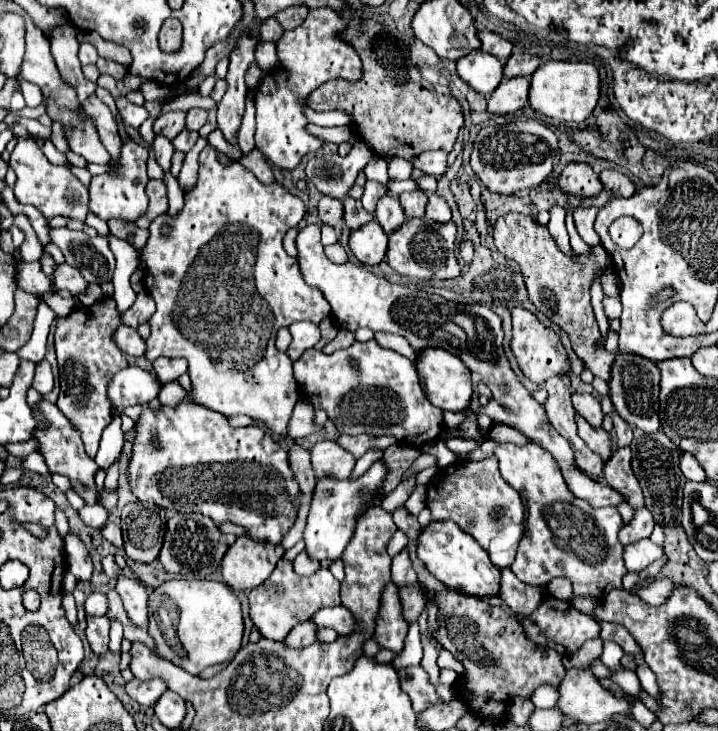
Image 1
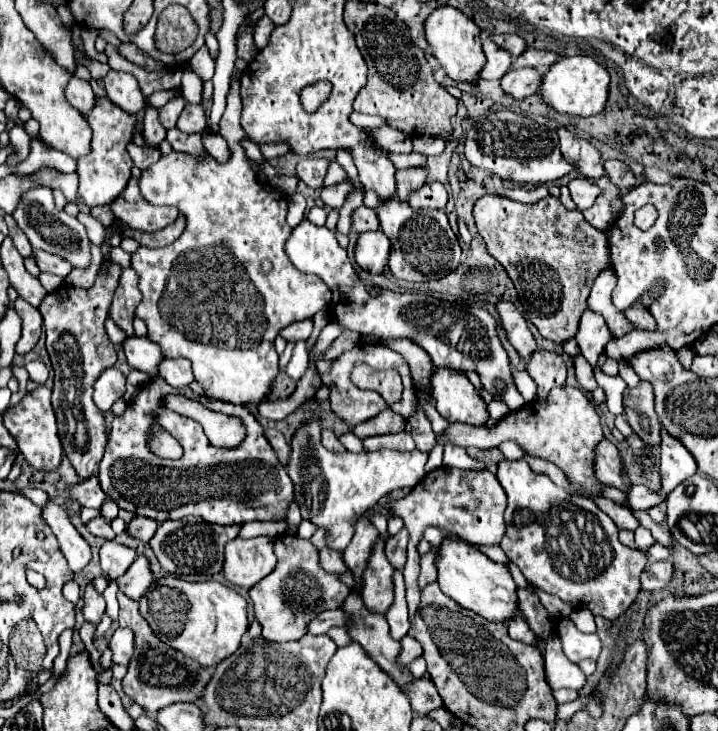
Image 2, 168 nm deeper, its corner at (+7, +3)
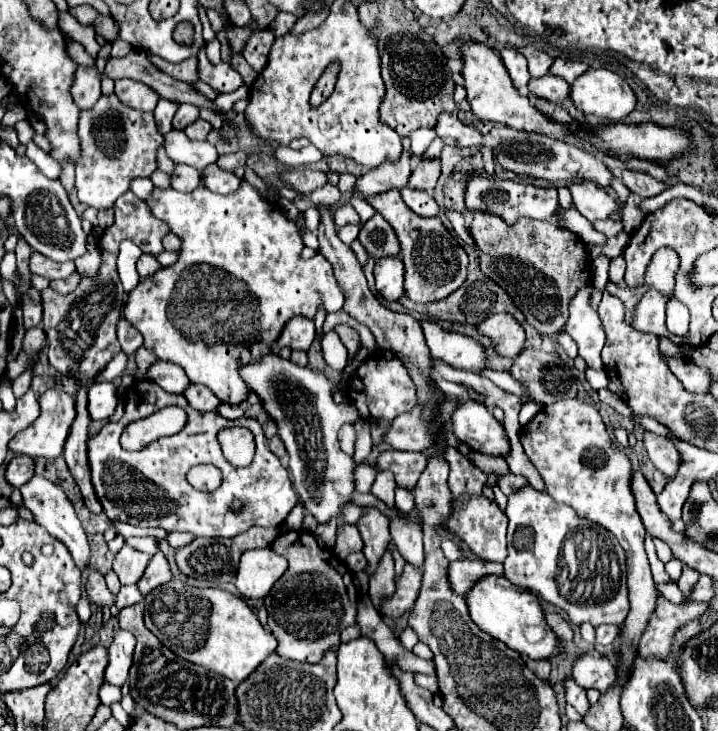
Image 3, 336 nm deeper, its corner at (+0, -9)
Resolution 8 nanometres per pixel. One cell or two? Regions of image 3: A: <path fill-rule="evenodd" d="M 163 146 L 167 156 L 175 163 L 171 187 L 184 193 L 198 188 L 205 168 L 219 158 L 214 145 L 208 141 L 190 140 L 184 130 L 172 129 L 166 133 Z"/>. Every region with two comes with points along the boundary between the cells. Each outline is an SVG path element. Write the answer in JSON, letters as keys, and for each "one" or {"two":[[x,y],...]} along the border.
{"A":{"two":[[175,163],[181,162],[190,165],[200,175]]}}

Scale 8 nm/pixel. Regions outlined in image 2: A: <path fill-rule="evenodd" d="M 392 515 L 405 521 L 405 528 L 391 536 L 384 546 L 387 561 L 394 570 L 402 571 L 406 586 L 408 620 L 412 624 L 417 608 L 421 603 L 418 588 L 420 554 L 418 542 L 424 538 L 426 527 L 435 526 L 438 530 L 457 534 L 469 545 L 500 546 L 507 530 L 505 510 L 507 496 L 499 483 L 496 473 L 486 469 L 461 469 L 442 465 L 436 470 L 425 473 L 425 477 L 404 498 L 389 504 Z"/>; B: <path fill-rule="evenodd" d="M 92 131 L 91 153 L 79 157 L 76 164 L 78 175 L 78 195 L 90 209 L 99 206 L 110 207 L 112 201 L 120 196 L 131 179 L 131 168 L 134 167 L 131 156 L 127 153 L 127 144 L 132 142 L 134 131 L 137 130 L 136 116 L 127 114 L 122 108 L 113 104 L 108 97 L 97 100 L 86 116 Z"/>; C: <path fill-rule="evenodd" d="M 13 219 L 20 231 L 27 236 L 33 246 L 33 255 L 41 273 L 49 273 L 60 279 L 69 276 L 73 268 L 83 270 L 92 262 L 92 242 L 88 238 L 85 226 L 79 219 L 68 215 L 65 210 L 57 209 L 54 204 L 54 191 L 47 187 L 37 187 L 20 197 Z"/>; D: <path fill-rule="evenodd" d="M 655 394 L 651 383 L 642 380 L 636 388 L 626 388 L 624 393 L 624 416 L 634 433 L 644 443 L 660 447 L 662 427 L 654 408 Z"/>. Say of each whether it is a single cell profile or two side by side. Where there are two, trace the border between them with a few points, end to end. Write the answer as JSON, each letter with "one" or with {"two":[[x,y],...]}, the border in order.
{"A":{"two":[[406,528],[409,536],[406,561],[404,568],[401,570]]},"B":"one","C":{"two":[[34,249],[39,248],[61,256],[73,267]]},"D":"one"}

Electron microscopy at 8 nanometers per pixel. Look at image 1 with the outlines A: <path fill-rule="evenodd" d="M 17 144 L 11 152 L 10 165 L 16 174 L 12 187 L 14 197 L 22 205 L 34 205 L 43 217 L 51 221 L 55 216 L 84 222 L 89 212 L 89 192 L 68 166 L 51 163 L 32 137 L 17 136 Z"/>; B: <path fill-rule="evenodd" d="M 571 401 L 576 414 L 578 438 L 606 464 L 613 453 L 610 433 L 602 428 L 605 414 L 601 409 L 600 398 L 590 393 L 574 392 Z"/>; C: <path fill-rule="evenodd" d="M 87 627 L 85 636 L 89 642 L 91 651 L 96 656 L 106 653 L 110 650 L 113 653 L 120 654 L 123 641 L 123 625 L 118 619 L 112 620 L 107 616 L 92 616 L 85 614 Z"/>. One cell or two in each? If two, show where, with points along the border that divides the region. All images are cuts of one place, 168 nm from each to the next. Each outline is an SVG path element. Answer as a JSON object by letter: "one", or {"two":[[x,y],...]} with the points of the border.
{"A":"one","B":{"two":[[576,417],[583,417],[592,426],[601,428]]},"C":{"two":[[111,620],[108,631],[109,649]]}}

